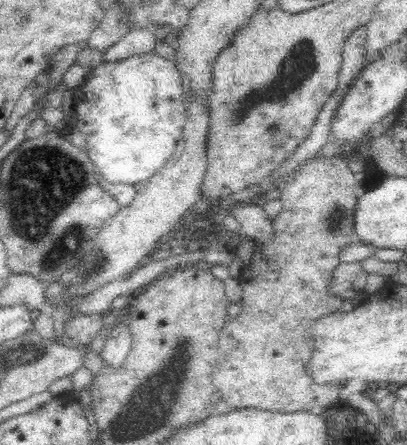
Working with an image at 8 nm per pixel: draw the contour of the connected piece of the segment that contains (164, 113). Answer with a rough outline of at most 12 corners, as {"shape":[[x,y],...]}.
{"shape":[[175,60],[108,61],[71,118],[105,183],[144,184],[187,121]]}

